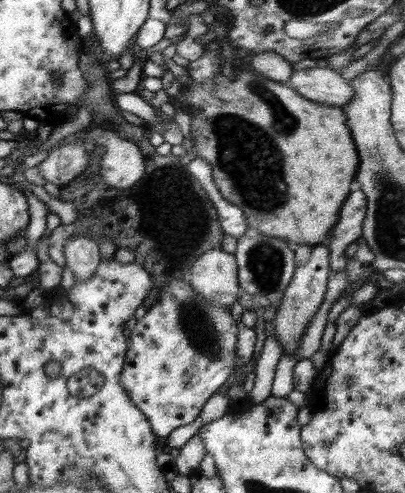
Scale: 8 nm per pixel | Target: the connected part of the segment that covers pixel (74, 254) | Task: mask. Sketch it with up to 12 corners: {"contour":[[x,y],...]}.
{"contour":[[69,238],[66,267],[78,281],[92,279],[101,260],[99,244]]}

